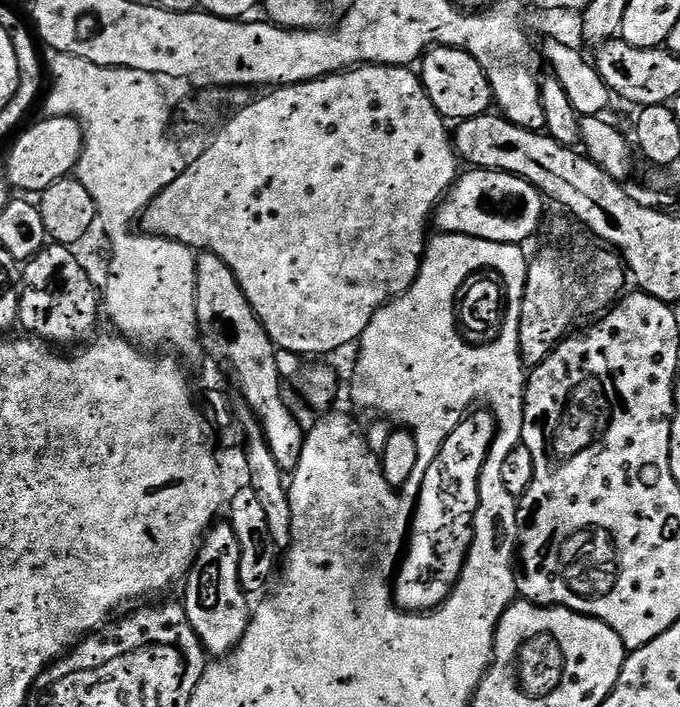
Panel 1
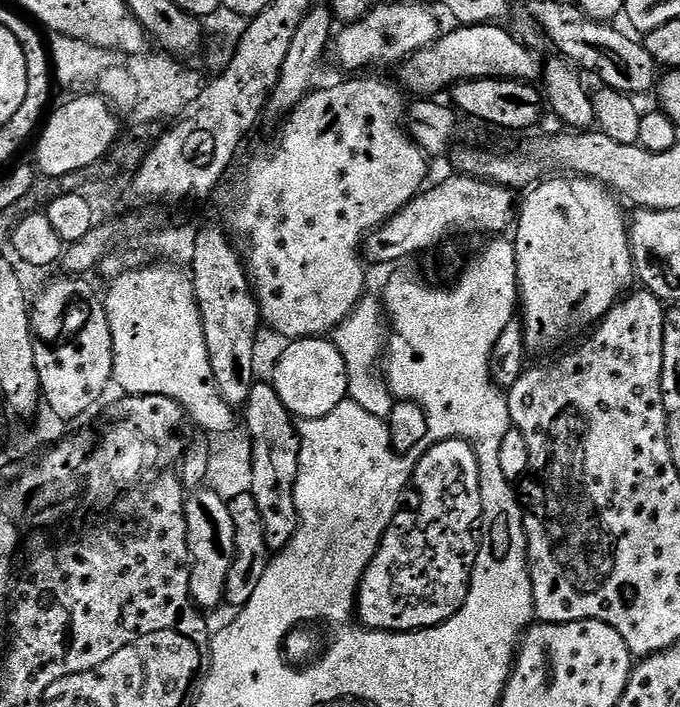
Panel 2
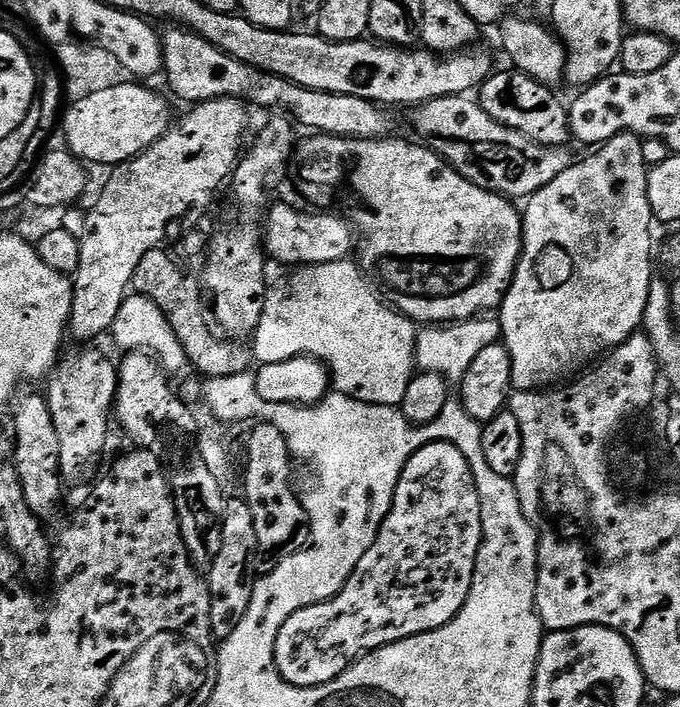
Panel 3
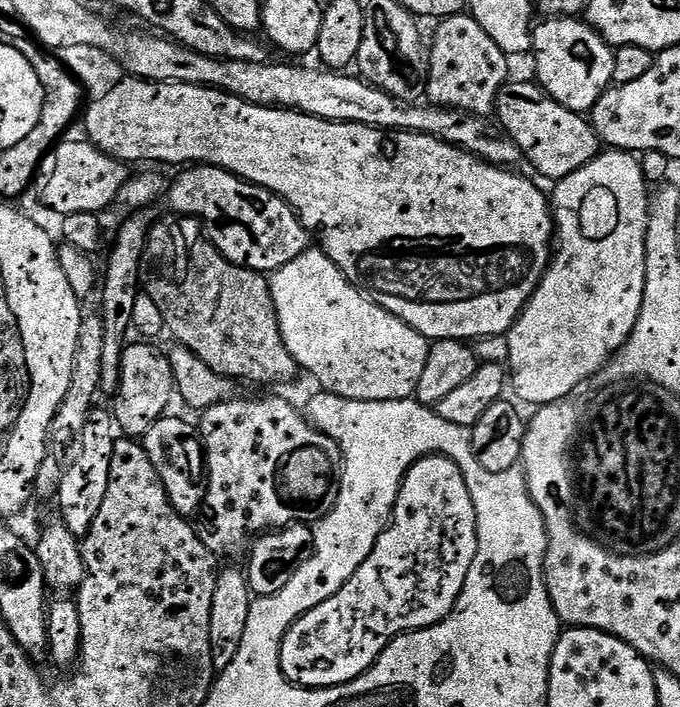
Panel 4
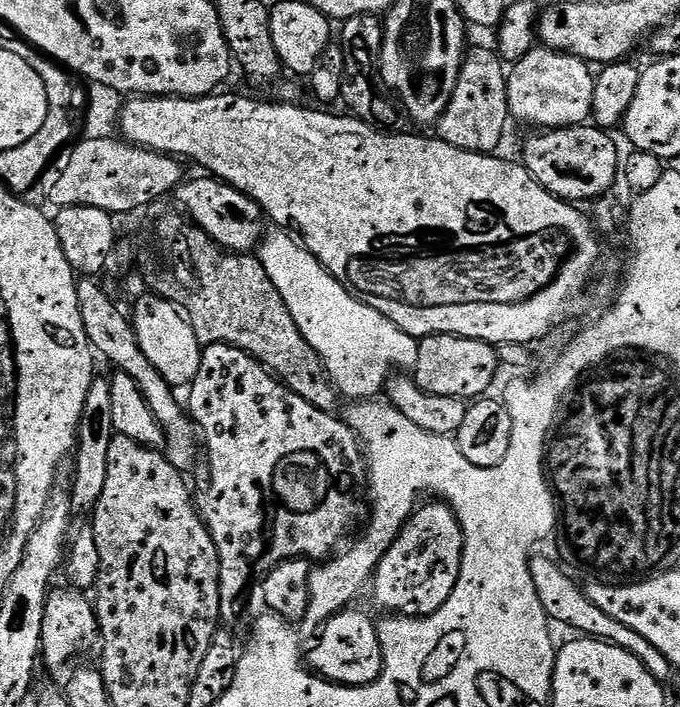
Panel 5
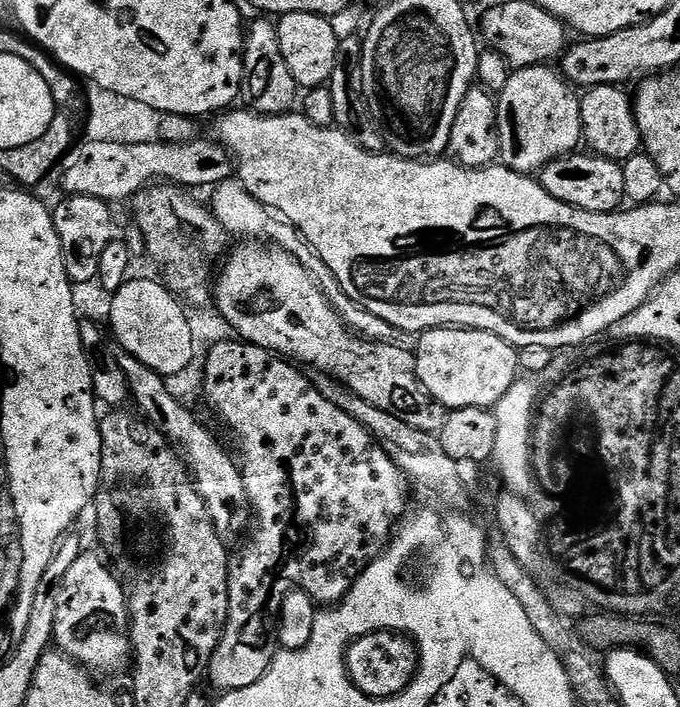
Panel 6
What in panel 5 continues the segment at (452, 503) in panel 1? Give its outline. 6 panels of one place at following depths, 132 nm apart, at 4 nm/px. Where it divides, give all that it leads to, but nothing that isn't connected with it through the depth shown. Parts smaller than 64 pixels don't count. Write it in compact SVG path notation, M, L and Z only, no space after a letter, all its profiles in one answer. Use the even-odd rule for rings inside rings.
M443 502L421 503L390 550L386 550L370 581L370 593L377 606L404 618L434 614L447 602L458 582L463 549L464 531L451 508ZM356 606L338 612L323 625L320 637L312 648L311 671L334 684L361 684L379 679L384 669L383 651L378 646L378 624Z

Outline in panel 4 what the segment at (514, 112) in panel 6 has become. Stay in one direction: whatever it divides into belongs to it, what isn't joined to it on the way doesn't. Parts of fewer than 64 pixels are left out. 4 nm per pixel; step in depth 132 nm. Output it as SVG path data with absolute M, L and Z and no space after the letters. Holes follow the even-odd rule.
M571 16L541 19L532 29L531 55L536 56L535 83L571 112L591 113L604 92L613 87L616 53L583 19Z

